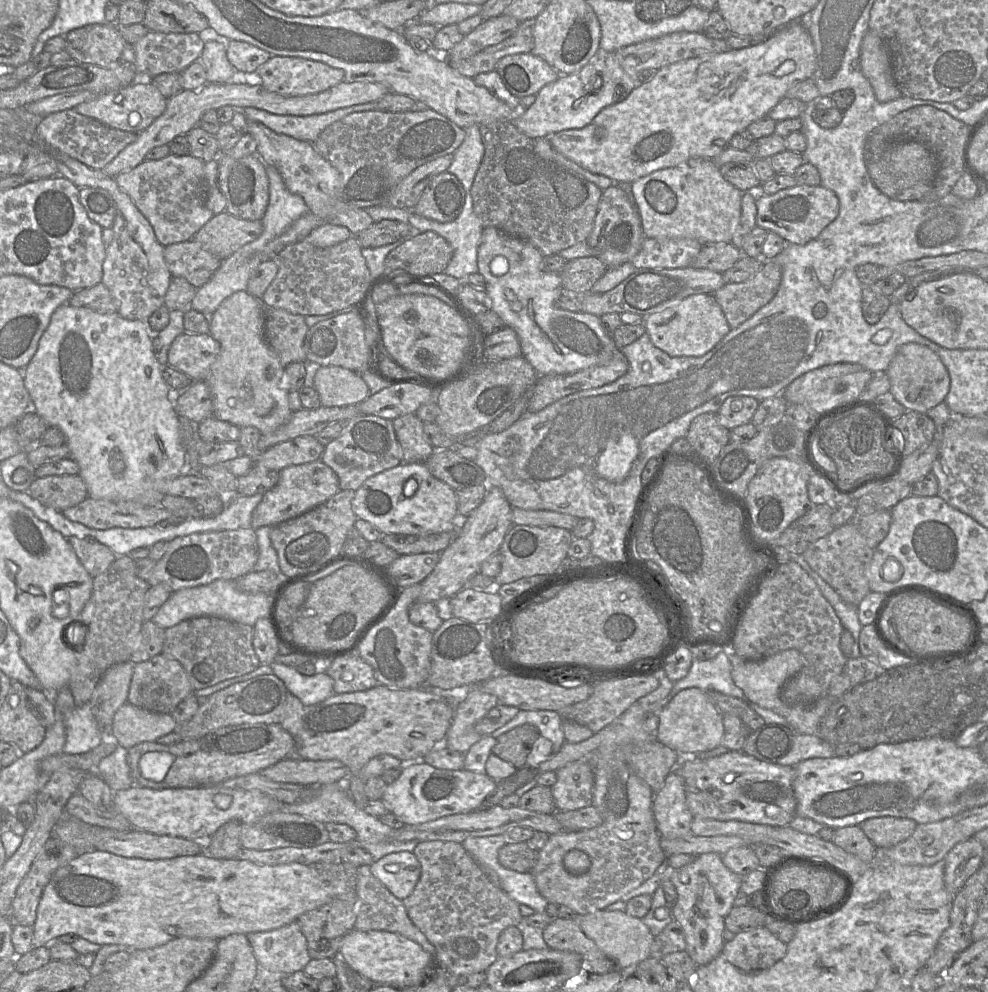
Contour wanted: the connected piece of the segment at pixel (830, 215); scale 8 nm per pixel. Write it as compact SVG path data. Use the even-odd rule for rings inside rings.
M795 185L771 195L756 193L756 225L781 236L787 244L804 245L818 235L839 214L839 199L830 189L819 186Z

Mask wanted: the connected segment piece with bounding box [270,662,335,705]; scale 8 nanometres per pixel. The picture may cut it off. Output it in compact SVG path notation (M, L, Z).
M272 663L273 674L281 679L289 693L296 696L304 705L314 705L335 694L334 681L325 672L305 676L296 668Z

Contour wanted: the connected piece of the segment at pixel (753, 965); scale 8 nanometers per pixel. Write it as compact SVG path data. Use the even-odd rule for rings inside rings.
M760 925L736 933L732 940L724 942L720 954L739 970L754 973L768 969L786 952L787 944Z

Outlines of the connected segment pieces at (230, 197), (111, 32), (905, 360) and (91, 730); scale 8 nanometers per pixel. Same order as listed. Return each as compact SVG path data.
M220 152L218 164L218 186L226 199L226 212L245 220L262 220L269 201L269 180L266 164L257 155L234 158L230 152Z
M89 24L65 34L66 51L73 60L108 68L120 61L127 44L112 24Z
M917 343L902 345L885 372L890 381L890 393L907 411L926 414L945 400L950 389L948 371L939 356L930 348Z
M90 703L76 706L66 720L64 754L79 755L96 748L104 740Z

